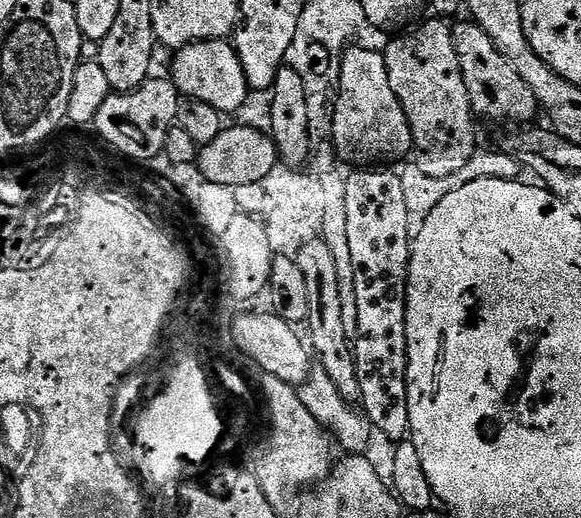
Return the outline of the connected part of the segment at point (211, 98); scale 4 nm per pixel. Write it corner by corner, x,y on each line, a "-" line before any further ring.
229,40
199,41
195,45
186,45
177,50
174,57
174,74
172,80
183,94
210,104
223,115
237,114
244,104
241,102
246,94
246,84
242,76
242,59
238,50

